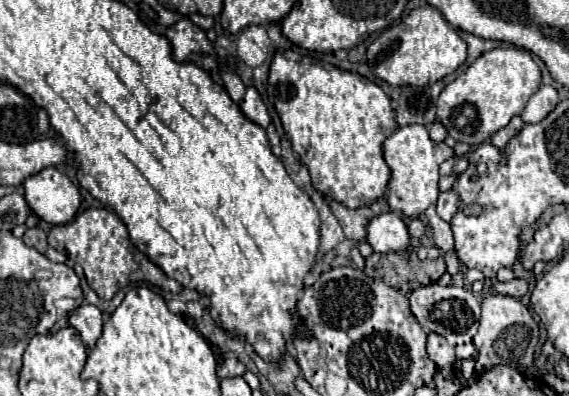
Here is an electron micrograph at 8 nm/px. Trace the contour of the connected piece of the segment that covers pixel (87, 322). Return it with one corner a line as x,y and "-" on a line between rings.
80,305
70,313
70,325
80,333
84,345
92,349
102,335
102,313
94,305

